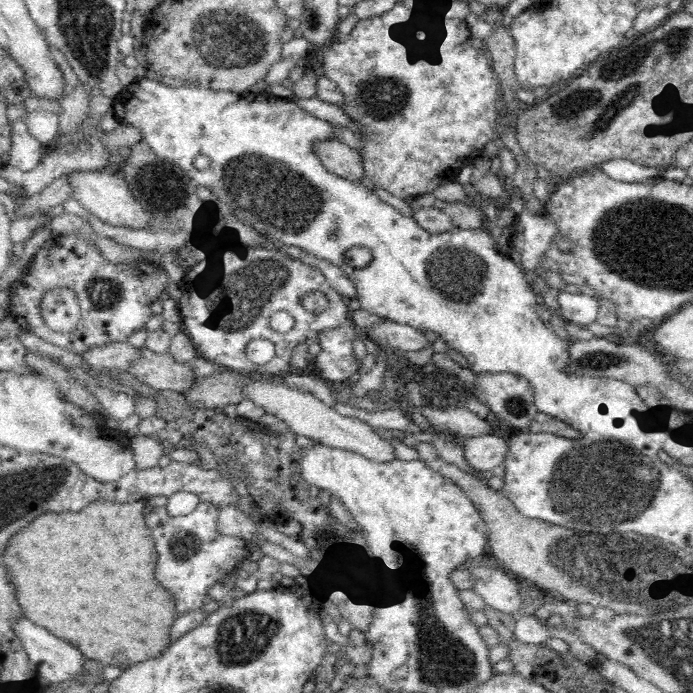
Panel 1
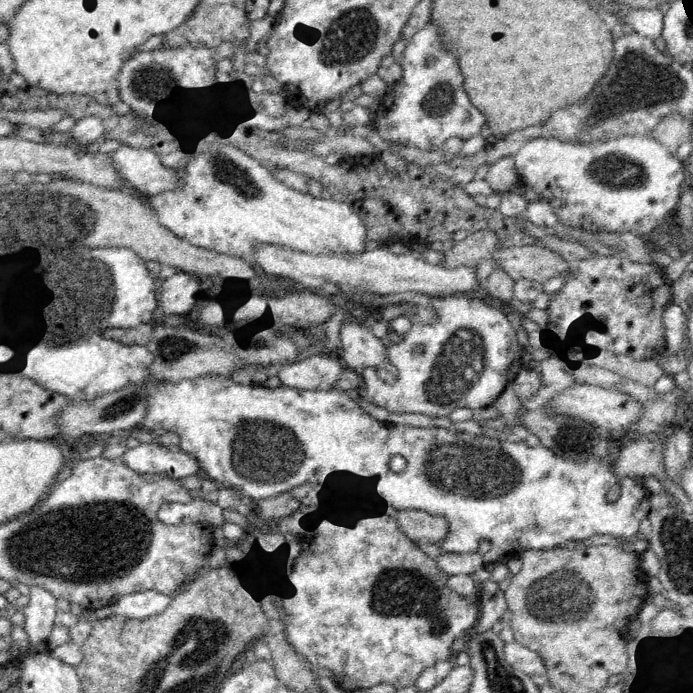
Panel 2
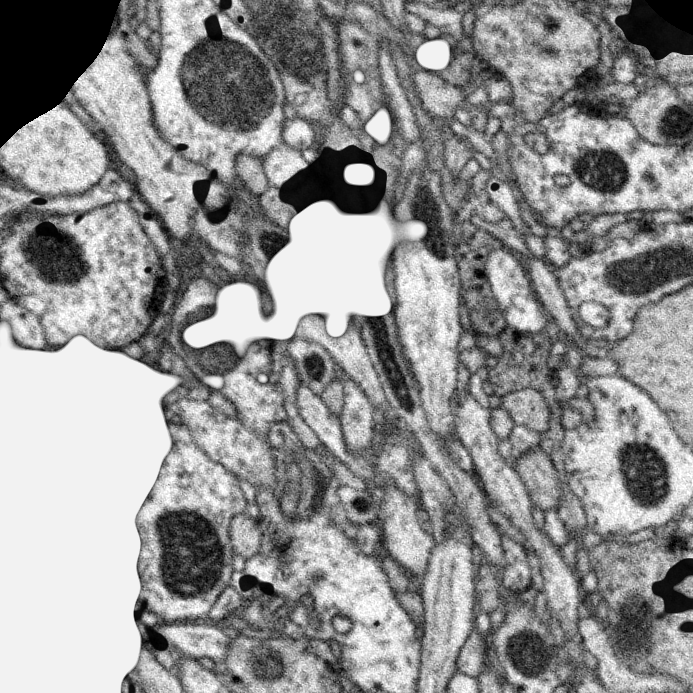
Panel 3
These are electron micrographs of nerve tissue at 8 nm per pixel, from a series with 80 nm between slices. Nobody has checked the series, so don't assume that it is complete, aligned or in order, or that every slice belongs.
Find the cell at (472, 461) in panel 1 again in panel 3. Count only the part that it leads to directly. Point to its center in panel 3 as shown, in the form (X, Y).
(286, 168)

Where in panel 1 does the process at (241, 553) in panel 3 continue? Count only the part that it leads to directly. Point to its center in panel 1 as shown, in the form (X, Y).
(339, 159)

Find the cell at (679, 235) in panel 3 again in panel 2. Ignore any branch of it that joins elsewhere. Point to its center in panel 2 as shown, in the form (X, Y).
(426, 106)

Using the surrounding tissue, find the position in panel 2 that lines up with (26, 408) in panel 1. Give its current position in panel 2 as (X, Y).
(630, 185)

